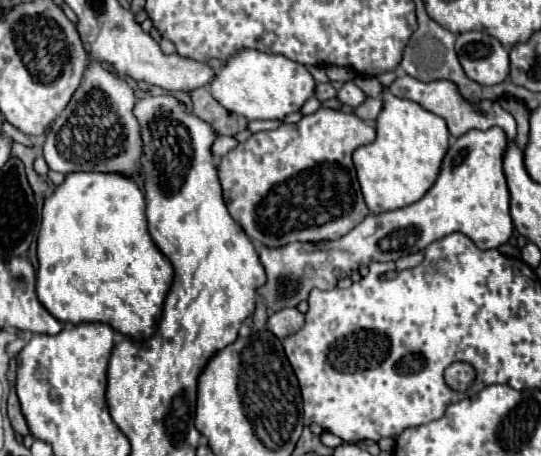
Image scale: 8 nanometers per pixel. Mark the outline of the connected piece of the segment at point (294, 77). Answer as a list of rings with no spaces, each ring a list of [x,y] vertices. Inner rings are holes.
[[[242,51],[226,61],[218,71],[218,79],[210,85],[212,95],[230,111],[246,119],[284,119],[302,109],[302,105],[316,93],[316,81],[310,71],[286,59],[284,55],[270,55],[262,51]]]

